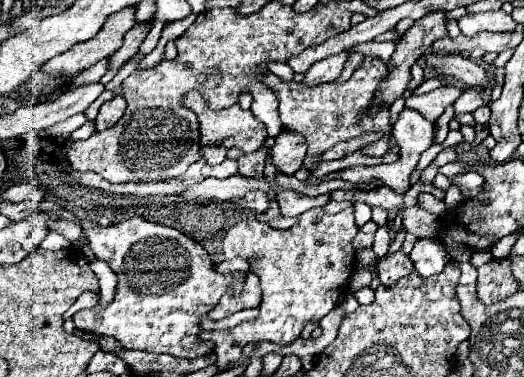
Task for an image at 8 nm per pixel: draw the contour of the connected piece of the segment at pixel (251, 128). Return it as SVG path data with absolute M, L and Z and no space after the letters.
M190 91L190 93L186 93L182 97L182 105L196 113L198 123L200 123L198 129L200 129L202 145L226 145L226 147L238 147L238 149L242 149L246 153L252 153L256 149L260 149L264 139L266 139L266 131L256 121L252 111L244 111L238 103L228 107L228 109L212 111L212 109L206 109L206 101L204 101L204 97L198 91Z

